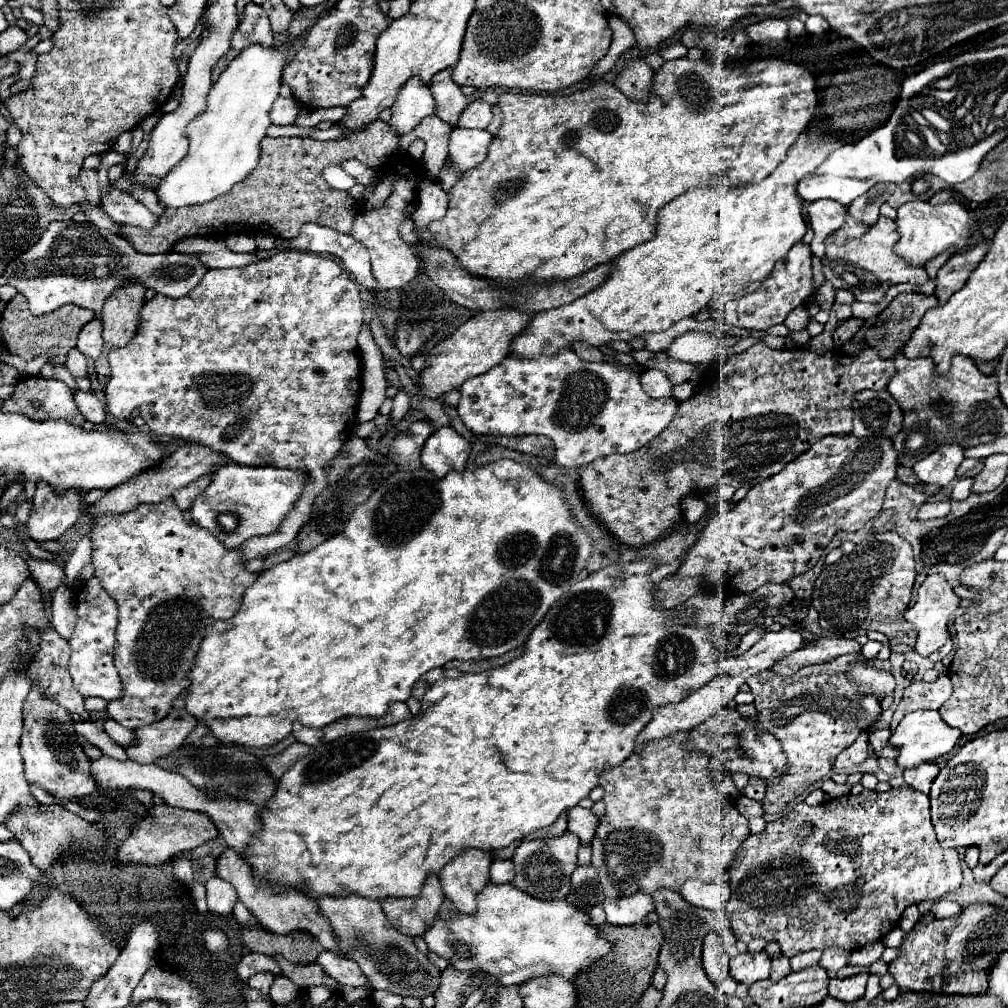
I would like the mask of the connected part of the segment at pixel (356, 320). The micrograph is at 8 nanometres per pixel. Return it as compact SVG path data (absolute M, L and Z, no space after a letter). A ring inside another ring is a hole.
M283 250L277 252L265 260L259 260L255 264L243 266L243 268L229 268L229 270L209 270L203 280L187 294L181 298L167 298L167 296L153 296L143 304L139 310L139 328L137 334L131 338L131 342L123 348L111 350L109 352L109 364L111 364L111 378L105 386L105 404L107 410L115 418L129 418L131 410L139 410L141 418L145 420L147 428L157 434L157 436L169 436L169 438L179 438L185 442L197 442L203 444L229 460L245 466L279 466L279 468L295 468L303 470L309 474L311 484L307 486L295 508L287 514L283 520L281 528L271 534L271 536L259 536L257 542L245 542L241 546L243 554L247 560L255 556L269 556L271 552L277 552L285 546L289 546L303 524L311 516L311 506L313 500L327 488L327 468L331 460L341 452L343 444L353 436L353 430L357 426L355 412L361 396L361 354L357 348L357 334L363 324L363 300L359 286L355 280L347 274L347 270L333 258L323 258L319 254L307 254L299 250Z

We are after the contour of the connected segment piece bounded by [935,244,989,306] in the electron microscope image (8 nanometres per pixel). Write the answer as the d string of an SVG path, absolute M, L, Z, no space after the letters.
M987 244L975 246L967 254L951 256L945 262L945 266L939 268L937 286L935 286L935 298L939 300L939 306L943 306L955 292L959 292L965 286L969 272L973 272L973 268L983 260L983 256L987 254L987 248L989 248Z

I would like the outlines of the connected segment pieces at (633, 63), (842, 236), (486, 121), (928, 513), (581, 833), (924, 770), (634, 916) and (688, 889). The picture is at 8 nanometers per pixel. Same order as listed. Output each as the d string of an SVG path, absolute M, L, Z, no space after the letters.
M635 58L625 62L625 68L617 74L615 86L635 102L647 102L647 94L653 84L653 70L647 62Z
M849 216L849 218L847 218L847 224L835 232L837 244L843 244L847 238L861 238L861 236L867 232L867 228L869 228L869 226L861 224L861 222L855 222L855 220Z
M475 100L465 108L457 126L461 126L461 128L487 128L491 124L491 120L493 120L491 106L487 102Z
M927 502L919 508L917 518L919 520L933 520L949 514L949 502Z
M573 806L571 810L567 810L567 818L569 818L569 832L579 836L579 840L583 844L589 844L595 836L595 828L597 828L599 818L593 816L591 810L581 808L581 806Z
M921 764L919 768L907 768L903 774L903 780L909 788L919 790L923 794L929 794L929 786L937 774L939 774L937 764Z
M635 892L635 896L619 898L619 900L607 900L603 902L607 922L615 926L629 926L641 922L649 912L653 912L653 900L651 896L643 892Z
M687 880L681 886L679 892L689 904L701 906L701 908L711 910L711 912L717 912L717 910L725 908L725 904L727 904L727 900L731 896L731 890L729 890L727 882L707 884L703 880Z

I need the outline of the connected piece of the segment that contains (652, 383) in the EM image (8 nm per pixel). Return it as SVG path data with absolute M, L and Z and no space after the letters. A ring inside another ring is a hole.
M645 370L643 372L643 390L653 396L653 398L663 398L663 396L671 396L671 388L673 384L669 382L669 378L661 372L661 370Z

